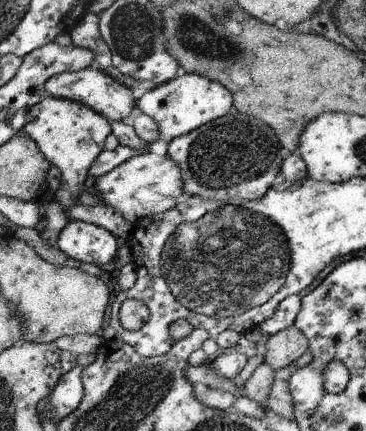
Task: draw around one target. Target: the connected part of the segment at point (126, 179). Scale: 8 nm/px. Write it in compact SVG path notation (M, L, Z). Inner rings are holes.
M143 152L126 159L111 171L96 178L95 189L103 203L112 205L126 221L134 222L150 214L166 212L182 200L182 177L178 164L169 156Z

